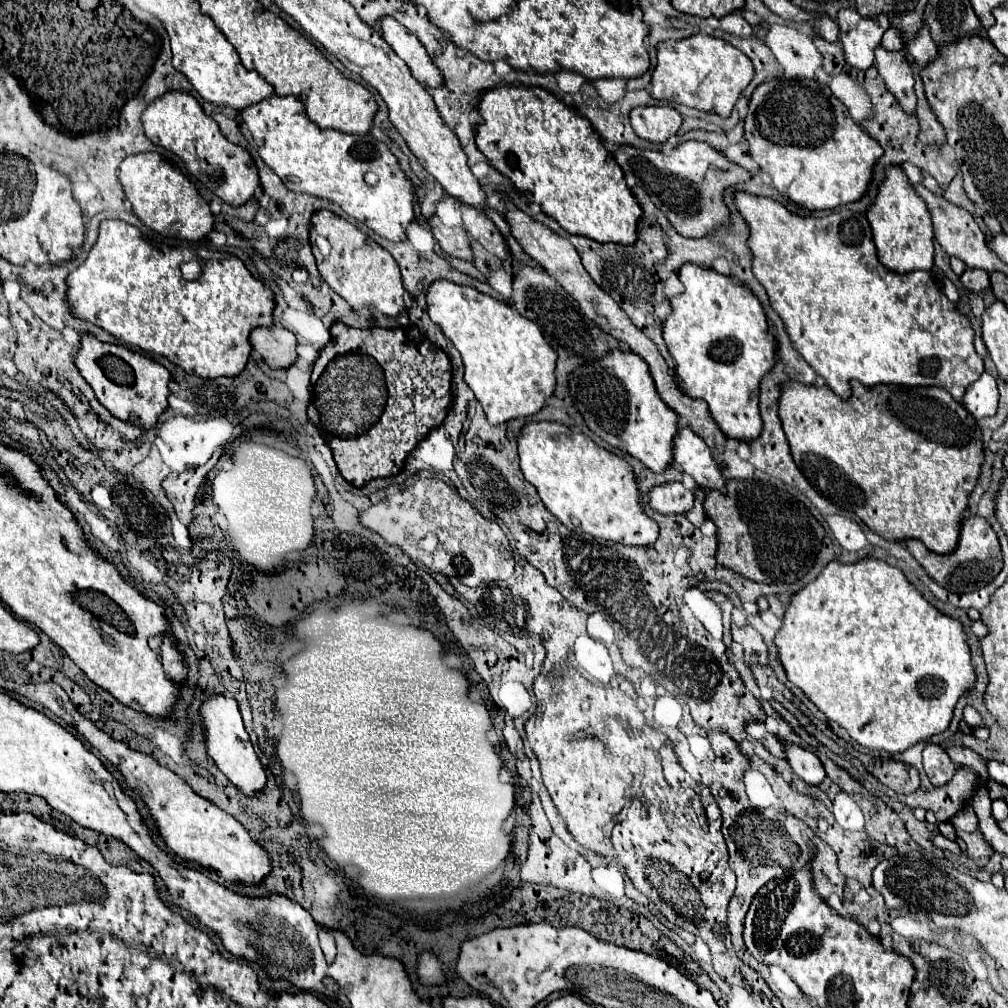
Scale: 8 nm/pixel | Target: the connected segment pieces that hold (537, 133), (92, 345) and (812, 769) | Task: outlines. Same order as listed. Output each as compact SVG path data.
M538 86L490 88L478 102L478 114L482 120L476 124L476 144L480 152L500 174L512 180L518 192L526 194L530 202L538 204L544 214L554 218L568 234L588 236L602 244L634 244L636 222L642 214L642 208L628 190L620 166L604 148L600 136L596 136L588 120L576 114L576 110L568 108L554 94Z
M86 334L80 338L76 366L80 368L86 382L92 386L98 402L122 422L148 430L154 428L158 416L168 410L168 398L172 394L168 384L172 382L172 376L162 364L146 358L144 354L136 354L118 344L104 344Z
M782 740L782 744L784 744L784 754L786 754L786 760L788 760L790 768L806 784L816 786L816 780L826 778L824 766L822 766L822 762L818 760L818 756L814 752L804 750L804 748L800 748L800 746L792 744L792 742L786 742L786 740Z

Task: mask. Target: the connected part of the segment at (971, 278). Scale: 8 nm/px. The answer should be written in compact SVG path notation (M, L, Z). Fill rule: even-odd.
M968 268L962 276L960 276L960 282L966 290L970 292L982 292L982 290L988 290L990 288L990 280L988 280L988 274L984 270L972 270Z

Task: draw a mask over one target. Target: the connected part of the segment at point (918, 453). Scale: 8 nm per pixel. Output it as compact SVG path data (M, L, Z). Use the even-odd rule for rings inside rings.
M856 380L850 382L850 388L850 398L842 400L828 386L780 384L778 416L800 472L826 500L854 512L872 532L886 540L916 538L936 554L952 552L958 544L960 514L968 504L968 494L976 486L984 460L976 420L944 388L886 384L866 388Z

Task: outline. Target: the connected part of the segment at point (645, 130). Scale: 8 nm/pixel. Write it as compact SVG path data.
M640 106L630 112L634 132L654 144L666 142L682 126L682 116L672 106Z

